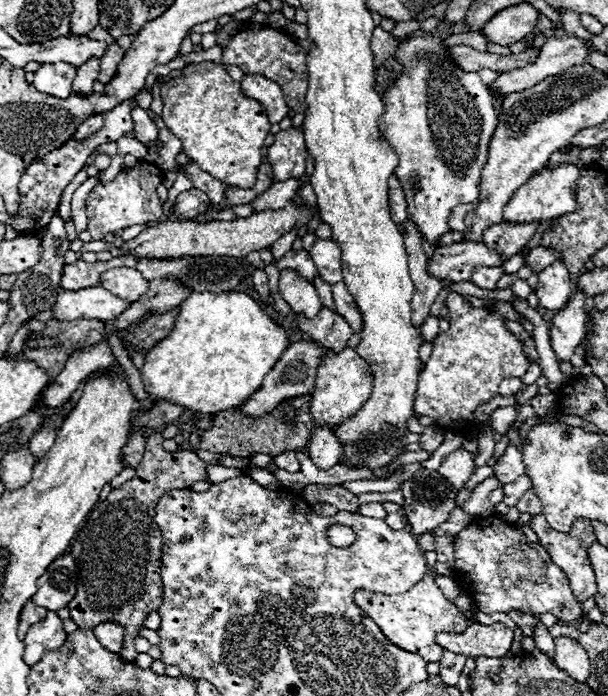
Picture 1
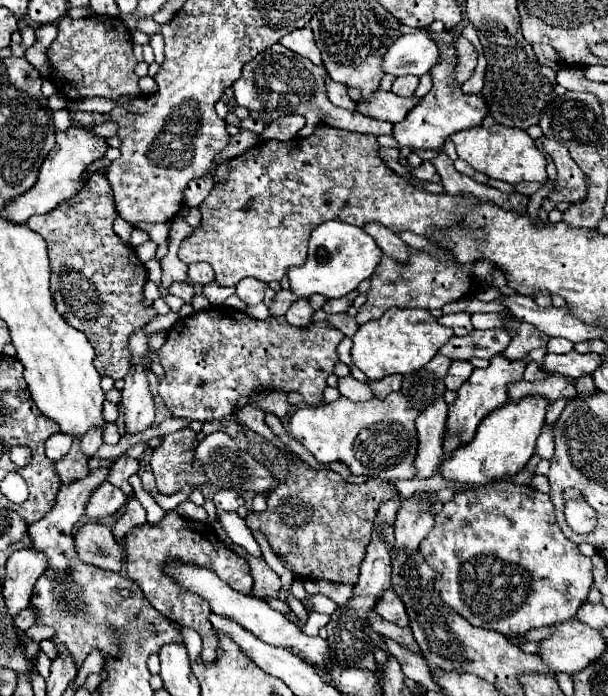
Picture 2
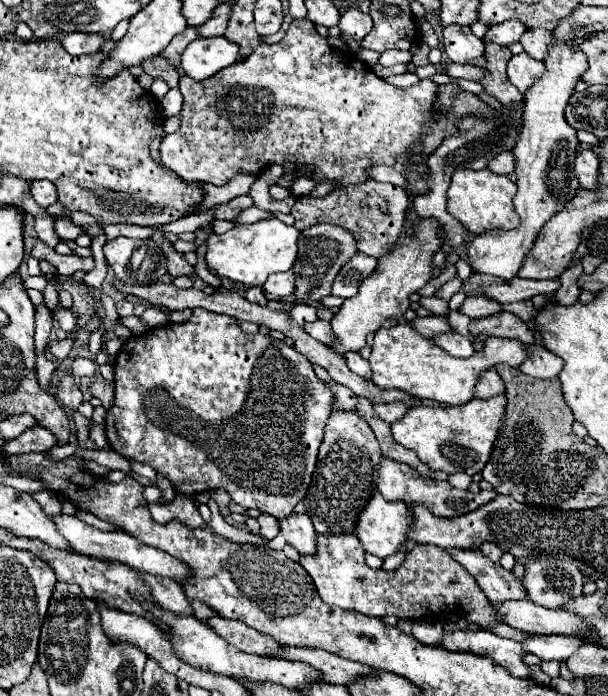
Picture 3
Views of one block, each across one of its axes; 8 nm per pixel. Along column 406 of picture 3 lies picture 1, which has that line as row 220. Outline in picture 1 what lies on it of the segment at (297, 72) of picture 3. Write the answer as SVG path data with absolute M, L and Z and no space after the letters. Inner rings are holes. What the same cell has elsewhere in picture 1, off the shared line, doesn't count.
M138 162L132 168L124 168L112 182L96 184L86 198L88 212L88 232L94 240L102 240L106 232L122 234L124 228L132 224L158 222L162 218L162 202L156 194L158 184L162 182L162 172L150 162Z

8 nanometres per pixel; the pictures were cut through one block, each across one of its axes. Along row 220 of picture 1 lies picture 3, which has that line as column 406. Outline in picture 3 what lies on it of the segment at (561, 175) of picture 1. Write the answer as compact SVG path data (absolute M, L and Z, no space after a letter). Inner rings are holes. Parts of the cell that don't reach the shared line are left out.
M374 492L372 502L368 502L364 506L364 510L360 512L360 518L356 520L354 534L358 536L358 540L362 542L362 546L368 554L374 554L378 558L386 558L386 556L396 554L398 548L408 542L406 532L410 528L410 520L412 520L412 514L410 514L406 502L388 502L382 498L380 492Z

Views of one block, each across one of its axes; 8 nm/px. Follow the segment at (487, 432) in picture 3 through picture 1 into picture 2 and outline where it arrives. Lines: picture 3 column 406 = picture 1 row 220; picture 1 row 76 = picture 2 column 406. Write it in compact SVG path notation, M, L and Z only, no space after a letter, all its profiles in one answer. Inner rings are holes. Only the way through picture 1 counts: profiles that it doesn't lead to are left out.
M392 392L386 400L372 398L366 402L352 402L340 396L330 404L298 408L290 418L290 436L306 446L318 462L326 464L338 460L346 464L354 476L412 480L416 474L414 458L418 436L414 420L418 414L420 412L408 404L402 392Z

